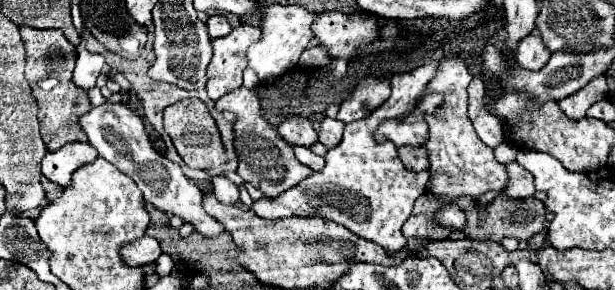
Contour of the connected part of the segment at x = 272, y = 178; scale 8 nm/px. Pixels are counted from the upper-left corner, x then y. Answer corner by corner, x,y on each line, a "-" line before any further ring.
247,87
233,89
231,93
227,93
215,101
215,109
219,113
231,111
235,117
235,121
233,121
233,135
235,135
233,145
235,145
235,153
239,159
237,173
247,183
251,183
253,187
263,191
267,197
275,197
275,195
287,191
289,187
295,187
299,181
307,179
313,173
311,167
297,161
293,145
287,145
287,141
283,141
283,137
279,137
275,127
269,125
269,121
263,117
261,97
257,95
255,89
247,89

